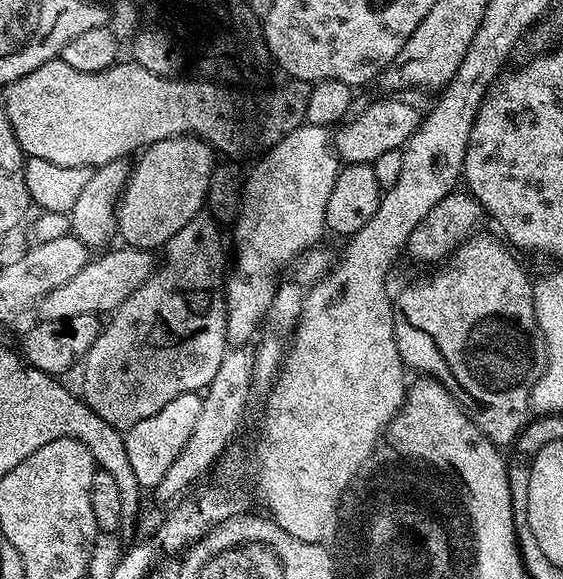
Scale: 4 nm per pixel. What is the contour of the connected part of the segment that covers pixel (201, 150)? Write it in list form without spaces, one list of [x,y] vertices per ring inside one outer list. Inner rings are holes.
[[[191,136],[158,140],[153,146],[147,147],[135,159],[137,162],[134,162],[132,166],[132,174],[128,177],[124,194],[116,209],[116,232],[119,241],[122,240],[121,243],[124,246],[137,246],[140,250],[155,251],[157,248],[167,246],[168,241],[179,230],[186,228],[186,224],[190,224],[190,220],[195,214],[199,214],[205,209],[210,188],[210,176],[214,169],[212,157],[214,157],[212,147],[201,138]]]

